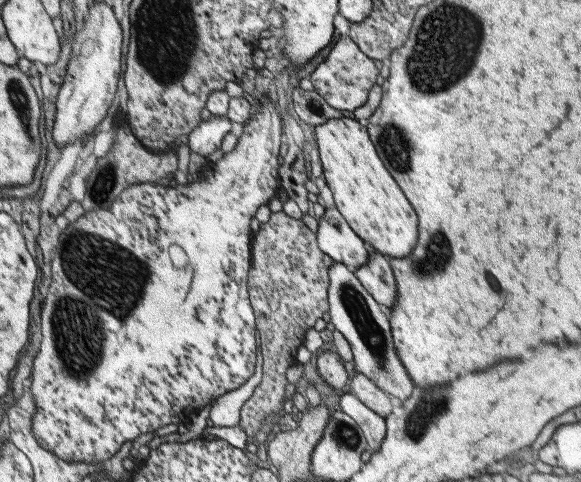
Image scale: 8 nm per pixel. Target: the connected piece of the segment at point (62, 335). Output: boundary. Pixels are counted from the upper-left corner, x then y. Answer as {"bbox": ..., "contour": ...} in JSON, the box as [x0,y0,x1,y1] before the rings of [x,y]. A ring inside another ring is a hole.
{"bbox":[34,100,282,463],"contour":[[[260,100],[252,101],[253,113],[249,122],[242,124],[244,132],[239,137],[236,148],[226,153],[218,163],[213,163],[210,168],[204,168],[206,171],[201,173],[201,181],[192,180],[189,184],[177,184],[177,187],[171,186],[168,182],[165,184],[152,184],[151,182],[132,184],[122,193],[110,210],[100,208],[87,211],[76,222],[70,223],[61,233],[53,262],[53,272],[58,272],[56,274],[58,278],[54,278],[58,290],[54,288],[44,308],[44,348],[36,360],[36,370],[34,370],[34,396],[36,396],[38,405],[34,432],[42,446],[60,458],[70,462],[108,463],[110,458],[114,458],[124,448],[126,442],[136,440],[148,432],[154,433],[160,430],[166,422],[187,426],[188,422],[194,420],[194,413],[216,403],[221,396],[241,387],[255,373],[256,346],[258,346],[256,336],[258,334],[256,334],[254,312],[248,300],[250,222],[258,208],[262,204],[267,205],[270,200],[277,197],[280,190],[279,169],[281,166],[278,164],[278,158],[280,158],[282,124],[280,124],[280,115],[274,110],[272,104],[266,104]],[[174,244],[182,246],[190,256],[190,266],[186,270],[180,270],[172,260]]]}

